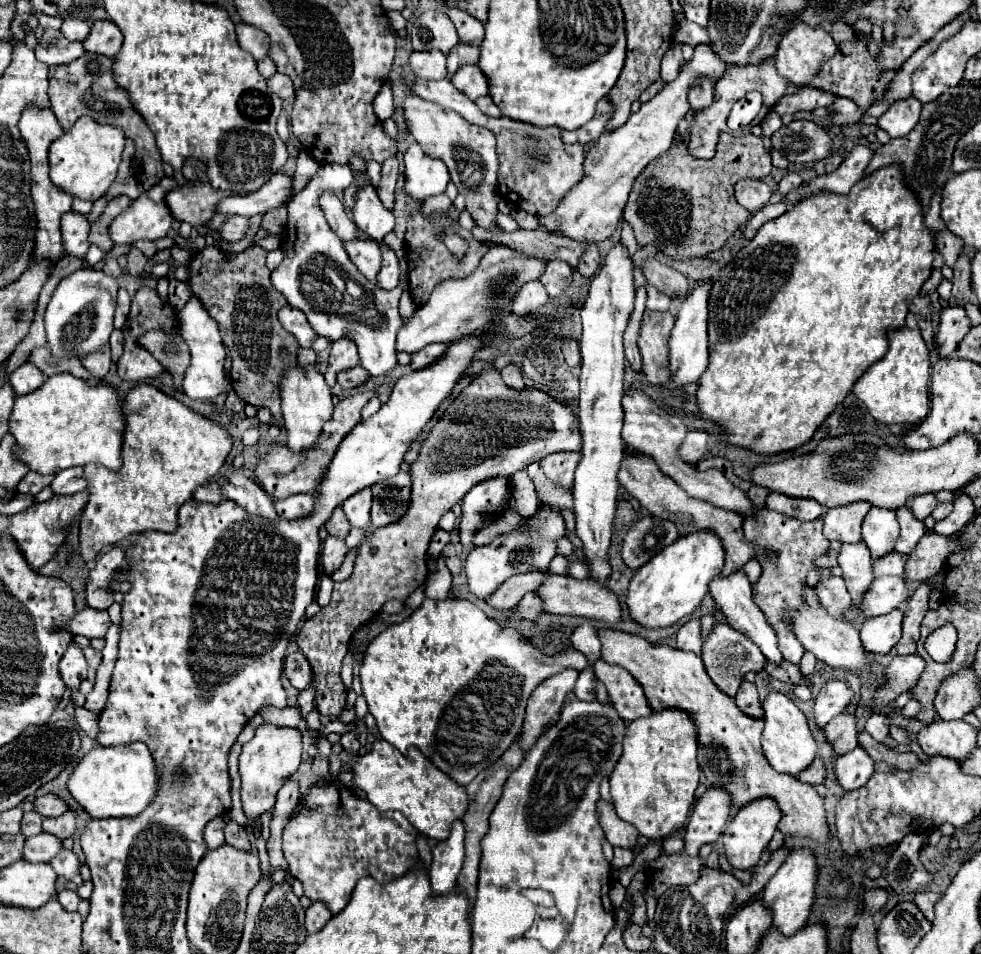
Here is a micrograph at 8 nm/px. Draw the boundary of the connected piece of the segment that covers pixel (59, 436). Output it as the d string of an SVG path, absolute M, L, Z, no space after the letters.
M62 372L56 376L50 376L44 386L38 390L16 398L14 410L10 414L10 434L14 434L20 450L18 458L28 464L30 470L36 470L40 474L56 474L70 466L84 466L90 462L102 464L114 472L122 468L122 444L124 444L124 432L126 432L126 416L122 410L122 398L118 394L118 388L108 382L88 384L82 378L72 376L70 372Z

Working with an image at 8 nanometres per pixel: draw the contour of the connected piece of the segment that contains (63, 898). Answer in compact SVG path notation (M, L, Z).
M62 890L62 892L58 894L58 902L62 904L62 908L64 908L64 910L68 910L68 912L74 912L74 910L78 908L80 896L78 896L74 890Z

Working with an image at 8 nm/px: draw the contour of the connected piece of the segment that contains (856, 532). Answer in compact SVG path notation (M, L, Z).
M868 502L830 508L824 516L824 536L828 540L840 540L844 544L860 542L860 526L870 508L872 504Z

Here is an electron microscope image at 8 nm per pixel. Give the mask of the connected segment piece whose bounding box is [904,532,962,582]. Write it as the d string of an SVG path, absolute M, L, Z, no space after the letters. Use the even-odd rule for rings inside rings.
M928 532L922 536L918 548L910 554L910 562L908 562L908 572L904 574L906 580L928 580L934 578L950 552L958 550L962 544L956 538L944 538L938 536L936 532Z

